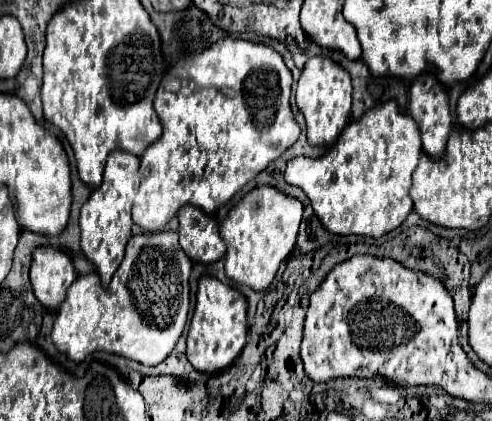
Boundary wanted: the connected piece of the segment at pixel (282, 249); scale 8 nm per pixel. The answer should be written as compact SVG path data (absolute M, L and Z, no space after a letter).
M258 185L250 193L246 193L226 215L220 225L220 235L226 241L226 275L240 283L248 285L254 291L264 291L270 287L280 263L290 257L298 225L302 221L302 203L294 197L280 193L274 187Z

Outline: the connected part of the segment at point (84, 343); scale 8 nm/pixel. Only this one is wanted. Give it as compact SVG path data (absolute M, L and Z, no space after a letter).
M174 231L132 235L126 245L126 257L118 267L118 271L114 273L108 287L100 285L98 273L76 277L76 281L68 289L68 297L64 299L64 303L58 307L56 313L56 321L52 329L52 341L56 349L76 363L84 361L84 357L94 351L116 353L148 367L162 363L170 355L170 351L174 349L176 341L180 339L186 327L188 305L190 305L188 301L190 267L192 261L188 259L188 255L184 255L178 243L178 235Z

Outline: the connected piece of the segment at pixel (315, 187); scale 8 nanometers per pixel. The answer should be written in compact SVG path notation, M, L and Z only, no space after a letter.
M396 101L368 109L360 119L350 121L340 139L318 159L294 157L286 167L286 183L300 187L320 219L322 227L336 235L382 237L412 211L410 177L422 153L420 131L414 119L398 111Z

